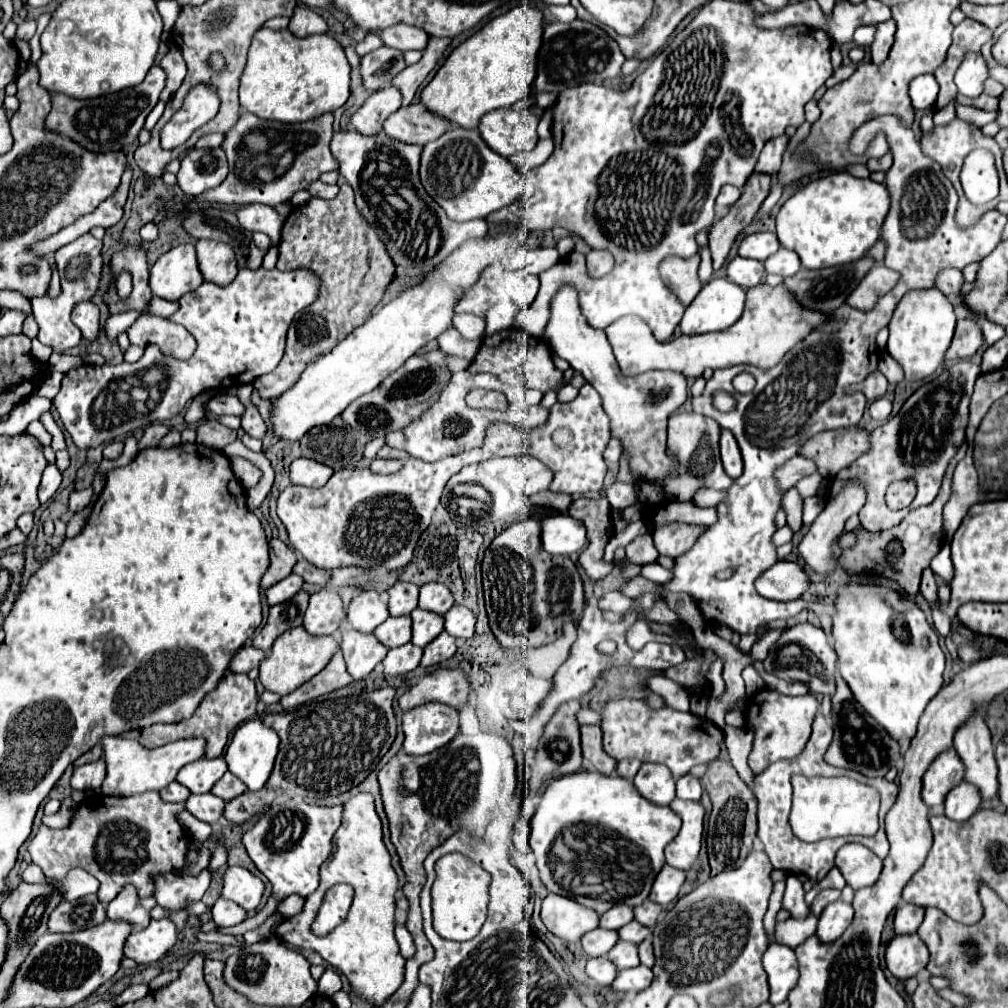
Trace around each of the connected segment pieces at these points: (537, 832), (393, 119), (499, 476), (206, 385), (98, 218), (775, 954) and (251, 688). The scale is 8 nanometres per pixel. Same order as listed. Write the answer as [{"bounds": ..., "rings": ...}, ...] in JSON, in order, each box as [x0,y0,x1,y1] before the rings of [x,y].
[{"bounds":[531,763,681,915],"rings":[[[643,763],[635,775],[635,785],[617,775],[601,775],[599,771],[579,771],[551,781],[531,819],[531,847],[537,857],[541,881],[551,893],[571,897],[577,903],[595,909],[599,915],[617,903],[625,903],[629,907],[643,903],[665,863],[663,849],[681,829],[681,817],[669,807],[659,807],[669,805],[673,799],[675,779],[671,777],[671,771],[659,763]]]},{"bounds":[383,103,451,145],"rings":[[[413,103],[409,107],[401,107],[383,123],[383,131],[393,139],[403,143],[425,145],[429,141],[439,139],[451,125],[445,119],[437,119],[437,115],[429,115],[421,103]]]},{"bounds":[449,455,551,525],"rings":[[[523,455],[523,457],[501,457],[501,459],[489,459],[489,461],[481,461],[475,465],[469,465],[465,469],[461,469],[455,479],[451,481],[449,487],[457,485],[457,483],[477,483],[481,487],[485,487],[491,495],[491,511],[485,519],[477,521],[475,525],[485,525],[489,521],[499,521],[505,517],[513,517],[513,515],[525,515],[527,513],[527,505],[529,505],[529,495],[539,493],[549,489],[551,483],[551,471],[539,463],[537,459],[533,459],[531,455]]]},{"bounds":[53,269,319,449],"rings":[[[239,269],[239,275],[235,281],[227,287],[213,285],[205,281],[195,291],[183,295],[179,299],[179,311],[171,315],[173,321],[181,323],[197,342],[197,348],[191,359],[177,361],[173,357],[165,357],[159,353],[157,347],[149,345],[145,349],[145,355],[137,363],[121,363],[121,365],[81,365],[77,369],[71,369],[63,375],[61,391],[55,395],[53,405],[61,415],[61,421],[65,429],[69,431],[73,443],[79,449],[95,449],[103,445],[105,441],[115,441],[119,437],[125,437],[127,433],[147,427],[155,421],[167,421],[183,411],[185,403],[205,391],[217,391],[227,389],[229,385],[245,385],[253,383],[257,377],[271,373],[283,355],[285,349],[285,335],[287,327],[293,321],[295,313],[309,307],[319,289],[319,279],[311,271],[279,271],[279,269]]]},{"bounds":[31,165,133,257],"rings":[[[127,165],[123,177],[121,177],[121,185],[117,189],[117,195],[113,195],[113,199],[107,199],[105,203],[101,203],[101,207],[97,207],[97,211],[77,219],[77,223],[61,229],[57,235],[51,235],[45,241],[37,241],[31,247],[31,253],[35,255],[45,255],[45,257],[53,257],[53,251],[57,247],[63,247],[69,241],[75,241],[77,237],[89,233],[89,229],[93,227],[111,227],[115,225],[121,217],[123,217],[123,205],[127,201],[127,189],[131,183],[131,175],[133,175],[133,167]]]},{"bounds":[763,943,799,1005],"rings":[[[779,943],[769,945],[769,949],[763,955],[763,969],[769,975],[769,987],[771,987],[769,1001],[773,1005],[785,1001],[789,991],[795,987],[799,979],[795,951]]]},{"bounds":[139,673,257,759],"rings":[[[227,673],[221,683],[217,685],[215,691],[211,691],[209,695],[205,695],[205,699],[201,701],[199,709],[193,713],[193,717],[179,721],[179,723],[157,723],[153,727],[141,729],[141,737],[139,743],[147,749],[155,749],[161,747],[169,741],[179,741],[179,739],[191,739],[191,737],[201,737],[205,739],[205,757],[207,759],[215,759],[223,753],[229,735],[237,729],[239,723],[249,721],[255,717],[255,705],[257,705],[257,691],[255,691],[255,683],[247,677],[247,675],[237,675],[237,673]]]}]

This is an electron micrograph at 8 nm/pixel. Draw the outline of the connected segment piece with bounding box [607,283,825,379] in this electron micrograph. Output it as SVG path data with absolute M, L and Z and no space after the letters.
M765 283L751 287L747 291L747 303L741 319L717 333L703 333L703 335L681 335L669 343L659 343L649 325L643 323L639 317L621 317L607 327L609 343L613 347L615 359L621 367L623 375L641 375L649 369L669 369L683 373L687 379L699 377L707 367L711 369L725 369L739 363L755 365L761 369L775 367L785 351L789 351L795 343L799 343L813 327L817 327L825 315L817 315L817 311L801 311L789 295L785 295L785 287L769 287Z

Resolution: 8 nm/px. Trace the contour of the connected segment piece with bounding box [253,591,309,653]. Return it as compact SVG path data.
M301 591L293 599L271 607L265 627L253 637L253 645L267 653L279 635L283 635L285 631L289 631L293 627L299 627L303 623L307 599L309 599L309 595L305 591Z

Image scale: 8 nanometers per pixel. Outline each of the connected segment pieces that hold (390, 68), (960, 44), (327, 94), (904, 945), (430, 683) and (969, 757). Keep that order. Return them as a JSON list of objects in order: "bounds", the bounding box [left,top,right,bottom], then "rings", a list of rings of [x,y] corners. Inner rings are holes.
[{"bounds":[359,45,407,91],"rings":[[[383,45],[361,57],[359,73],[363,79],[363,87],[369,91],[379,91],[391,85],[395,75],[401,73],[405,67],[407,63],[403,59],[403,51]]]},{"bounds":[935,19,993,109],"rings":[[[963,19],[959,25],[955,25],[953,31],[953,43],[949,47],[945,63],[935,71],[935,79],[939,83],[939,95],[937,95],[937,109],[943,109],[949,103],[955,103],[957,97],[957,87],[953,83],[953,75],[959,69],[961,61],[965,59],[967,53],[979,53],[981,45],[991,39],[993,31],[983,27],[981,23],[973,19]]]},{"bounds":[239,29,351,123],"rings":[[[259,29],[253,37],[249,59],[245,73],[241,77],[239,87],[239,101],[241,109],[269,121],[281,123],[303,123],[315,119],[323,113],[333,113],[349,99],[349,83],[351,83],[351,67],[345,57],[343,47],[329,35],[307,35],[295,37],[287,29],[273,31],[273,29]]]},{"bounds":[885,933,929,979],"rings":[[[917,933],[895,935],[885,953],[887,969],[897,979],[915,977],[929,963],[929,951]]]},{"bounds":[399,669,473,711],"rings":[[[437,669],[425,675],[417,685],[399,697],[399,707],[409,711],[413,707],[439,701],[453,709],[461,709],[473,693],[471,681],[463,669]]]},{"bounds":[955,715,999,801],"rings":[[[975,715],[973,723],[965,723],[965,727],[957,731],[955,751],[965,763],[965,781],[979,789],[981,801],[993,801],[999,791],[997,763],[983,715]]]}]

